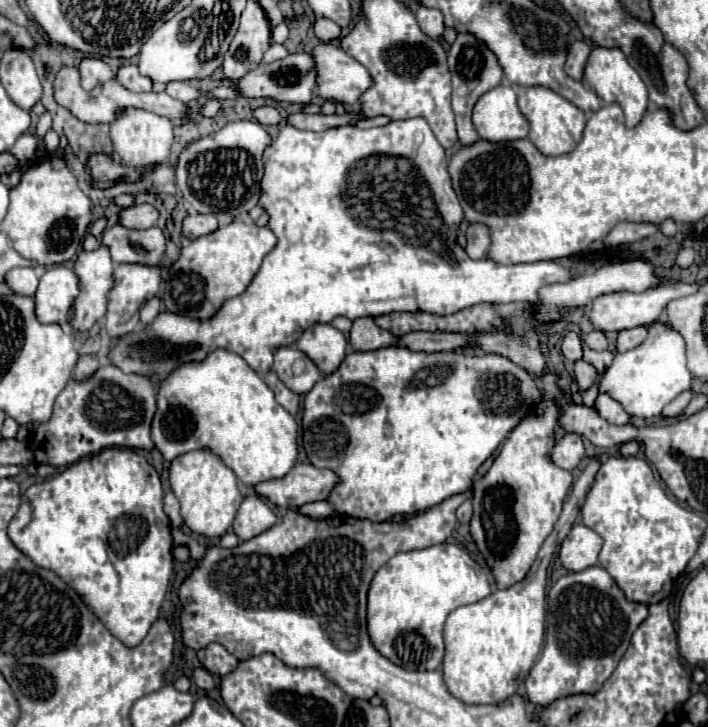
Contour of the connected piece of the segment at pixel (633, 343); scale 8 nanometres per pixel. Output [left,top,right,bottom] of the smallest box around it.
[616,327,648,353]

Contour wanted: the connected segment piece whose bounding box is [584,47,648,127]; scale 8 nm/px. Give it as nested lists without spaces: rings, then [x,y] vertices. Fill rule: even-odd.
[[[596,47],[590,53],[584,81],[602,97],[606,103],[618,103],[626,115],[626,127],[636,127],[648,109],[648,89],[636,69],[628,63],[626,55],[620,49],[602,49]]]

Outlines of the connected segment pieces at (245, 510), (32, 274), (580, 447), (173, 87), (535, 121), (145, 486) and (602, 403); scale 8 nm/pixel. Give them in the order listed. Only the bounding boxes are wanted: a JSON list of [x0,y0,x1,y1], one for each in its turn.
[[232,495,278,541],[6,267,38,297],[552,433,584,471],[166,81,202,103],[518,87,586,155],[10,447,172,647],[596,395,630,425]]

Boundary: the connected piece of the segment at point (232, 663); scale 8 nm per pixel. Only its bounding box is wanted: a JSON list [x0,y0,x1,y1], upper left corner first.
[198,643,238,677]

